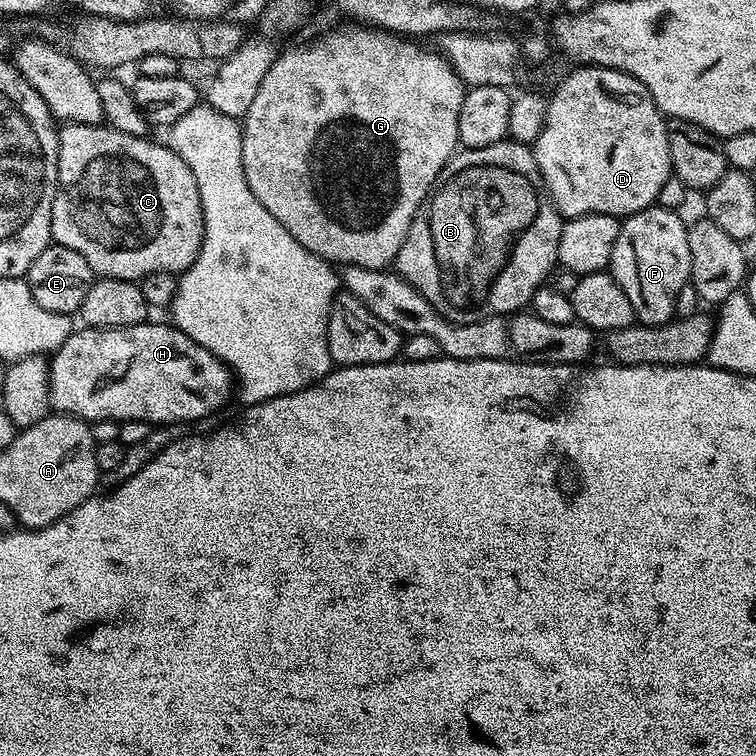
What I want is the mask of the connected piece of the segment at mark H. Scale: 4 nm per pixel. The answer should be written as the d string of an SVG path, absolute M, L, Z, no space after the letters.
M145 322L129 328L90 328L73 331L66 342L51 357L50 394L52 407L57 413L79 416L85 422L94 420L145 420L153 426L188 424L191 420L204 420L216 412L234 392L232 369L223 364L210 350L198 346L171 323Z

